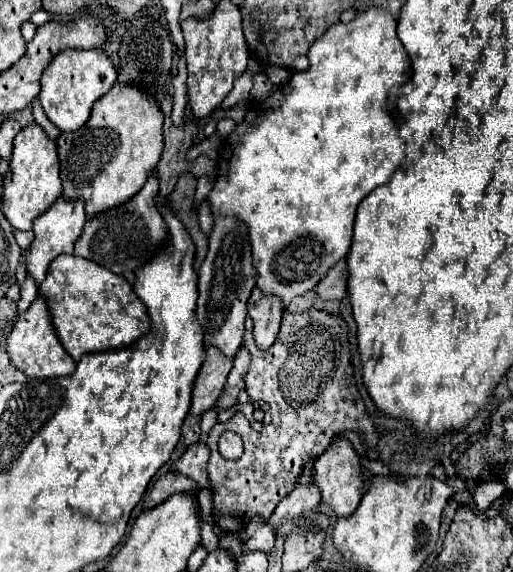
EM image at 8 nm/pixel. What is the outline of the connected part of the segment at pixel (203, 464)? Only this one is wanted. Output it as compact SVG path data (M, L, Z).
M195 442L173 464L173 470L183 472L191 480L195 480L201 488L207 488L212 491L209 478L207 478L207 460L209 460L209 448L207 448L207 444L205 442Z

